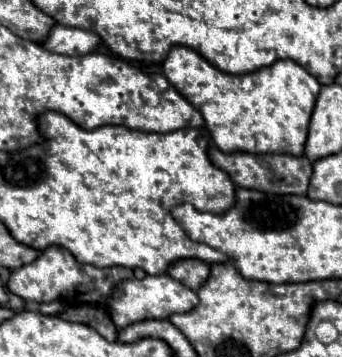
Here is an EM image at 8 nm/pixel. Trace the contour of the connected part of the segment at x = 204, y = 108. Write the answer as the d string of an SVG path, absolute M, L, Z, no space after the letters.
M175 45L163 63L163 73L201 111L213 143L223 153L305 153L309 119L321 85L299 63L283 59L255 73L231 75L219 71L195 49Z

